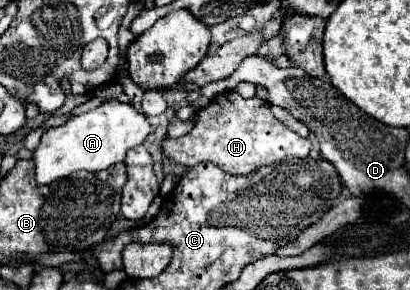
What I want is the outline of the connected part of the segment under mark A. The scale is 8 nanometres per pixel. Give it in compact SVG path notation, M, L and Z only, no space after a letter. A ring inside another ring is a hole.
M106 101L100 107L80 113L66 121L60 127L50 127L40 139L38 149L34 151L36 163L36 181L48 185L56 179L68 177L74 171L102 171L126 159L126 151L144 143L150 133L150 123L142 113L138 113L132 103Z

